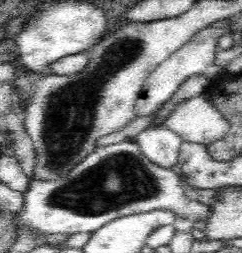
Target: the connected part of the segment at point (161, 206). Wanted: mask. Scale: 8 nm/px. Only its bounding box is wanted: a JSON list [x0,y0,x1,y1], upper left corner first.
[16,140,212,235]

